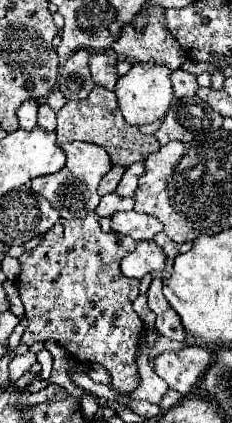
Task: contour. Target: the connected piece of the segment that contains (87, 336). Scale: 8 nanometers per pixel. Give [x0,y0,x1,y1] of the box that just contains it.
[16,213,144,395]

